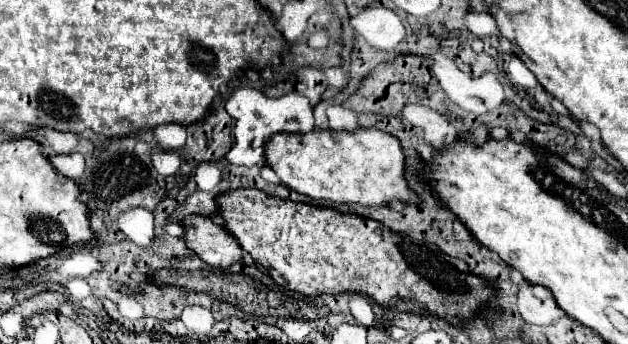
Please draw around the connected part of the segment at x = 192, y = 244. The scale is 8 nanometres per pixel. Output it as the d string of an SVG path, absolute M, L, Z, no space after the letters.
M188 215L182 219L184 241L190 251L194 251L202 261L212 267L230 267L242 261L242 249L238 241L226 233L222 225L210 221L204 215Z

